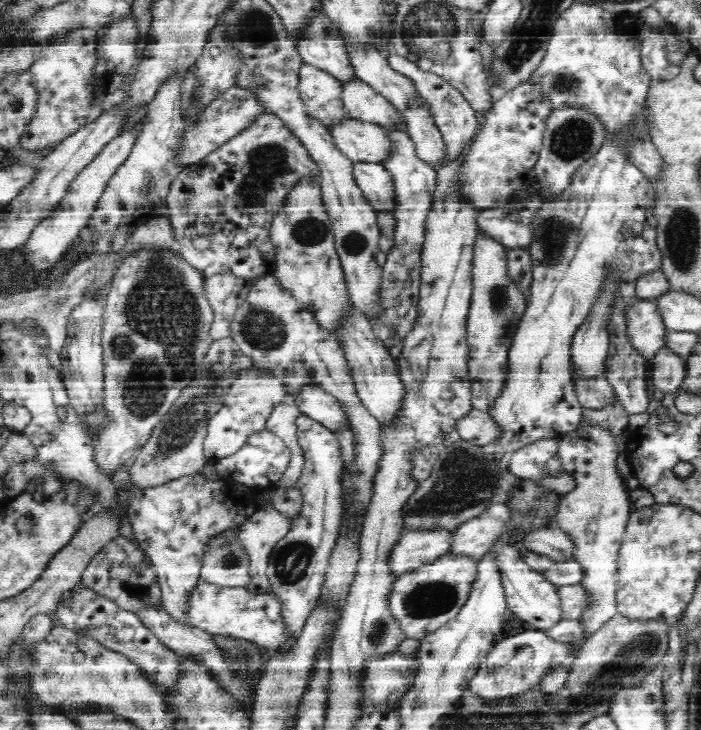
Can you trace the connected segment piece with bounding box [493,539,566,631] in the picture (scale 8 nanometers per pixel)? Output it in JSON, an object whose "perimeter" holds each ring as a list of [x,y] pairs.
{"perimeter":[[[502,539],[493,546],[499,550],[500,568],[503,568],[503,585],[507,594],[507,608],[509,613],[515,613],[531,626],[531,629],[545,630],[554,628],[564,618],[559,587],[550,582],[545,573],[532,570],[525,563],[522,552],[512,545],[506,545]]]}

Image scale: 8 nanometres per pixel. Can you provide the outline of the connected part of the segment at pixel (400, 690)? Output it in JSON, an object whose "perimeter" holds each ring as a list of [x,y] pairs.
{"perimeter":[[[401,653],[372,662],[365,678],[368,699],[365,712],[398,709],[399,701],[412,692],[418,670],[418,658]]]}

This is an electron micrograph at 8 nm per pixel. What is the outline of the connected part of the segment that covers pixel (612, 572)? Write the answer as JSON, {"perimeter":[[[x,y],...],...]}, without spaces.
{"perimeter":[[[582,422],[576,429],[562,435],[559,448],[563,467],[570,476],[575,478],[577,485],[572,491],[563,495],[559,511],[549,526],[561,528],[574,539],[573,557],[585,568],[585,575],[581,583],[591,592],[593,603],[587,608],[587,611],[584,611],[580,619],[586,625],[588,635],[600,630],[606,622],[619,613],[616,598],[618,553],[623,543],[623,536],[626,532],[631,512],[634,510],[631,506],[629,490],[625,485],[626,481],[620,477],[616,468],[618,457],[622,453],[624,452],[620,451],[620,445],[618,445],[612,429],[610,427],[602,427],[600,423]]]}

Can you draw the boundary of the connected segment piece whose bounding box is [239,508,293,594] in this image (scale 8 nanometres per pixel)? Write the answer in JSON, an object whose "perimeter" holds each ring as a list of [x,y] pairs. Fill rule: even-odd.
{"perimeter":[[[257,509],[257,513],[241,525],[239,539],[248,551],[251,560],[252,582],[247,586],[250,592],[256,594],[271,592],[271,584],[268,580],[267,566],[274,547],[282,540],[292,528],[292,519],[270,509]]]}

